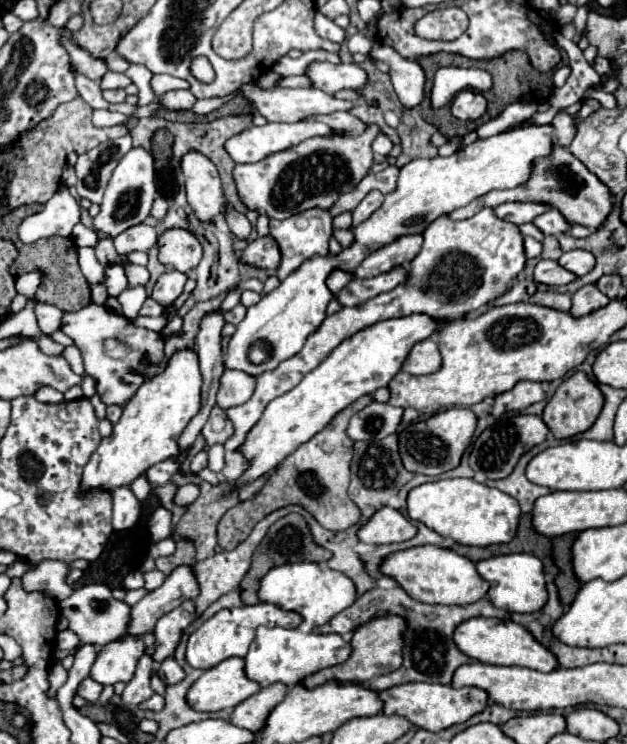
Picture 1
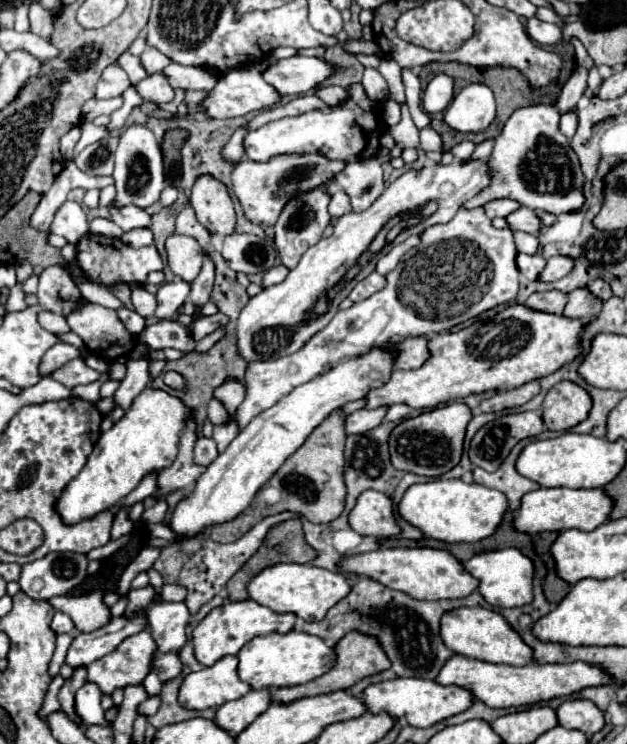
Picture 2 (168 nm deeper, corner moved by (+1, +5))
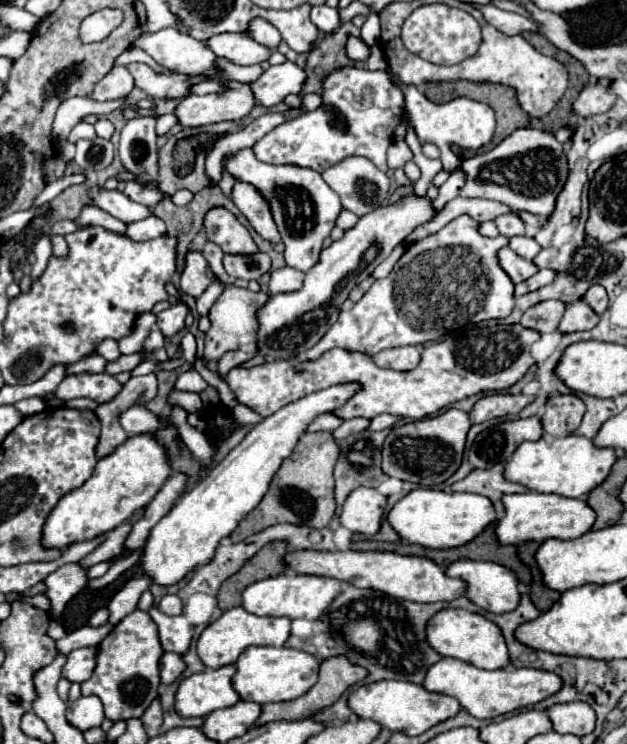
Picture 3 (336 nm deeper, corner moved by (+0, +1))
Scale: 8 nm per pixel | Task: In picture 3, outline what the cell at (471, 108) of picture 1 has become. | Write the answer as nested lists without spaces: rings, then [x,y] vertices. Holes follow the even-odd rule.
[[[410,85],[406,87],[406,113],[414,133],[418,135],[420,143],[434,143],[442,153],[444,171],[456,171],[460,167],[460,159],[450,151],[450,145],[458,145],[462,149],[480,149],[492,139],[494,133],[494,111],[486,103],[478,103],[466,97],[458,97],[448,103],[432,103],[424,97],[424,93]]]

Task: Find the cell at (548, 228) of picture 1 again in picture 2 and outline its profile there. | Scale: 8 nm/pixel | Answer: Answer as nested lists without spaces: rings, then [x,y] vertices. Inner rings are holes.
[[[521,207],[517,211],[513,211],[509,217],[509,229],[513,231],[525,231],[525,233],[531,233],[531,235],[539,235],[543,223],[541,223],[541,217],[529,209],[529,207]]]

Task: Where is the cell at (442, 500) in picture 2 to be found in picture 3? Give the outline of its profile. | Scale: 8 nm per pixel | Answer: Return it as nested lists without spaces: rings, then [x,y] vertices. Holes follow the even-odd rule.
[[[420,487],[402,497],[390,509],[386,519],[404,543],[416,543],[428,549],[450,549],[460,547],[480,535],[492,521],[496,521],[496,513],[492,503],[482,495],[446,493],[438,489]]]

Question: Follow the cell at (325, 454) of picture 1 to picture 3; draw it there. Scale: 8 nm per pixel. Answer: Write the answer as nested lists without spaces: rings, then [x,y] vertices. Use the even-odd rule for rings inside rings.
[[[328,431],[318,433],[304,433],[294,451],[282,461],[280,469],[276,471],[268,493],[260,501],[260,505],[236,527],[230,535],[234,543],[244,541],[246,537],[278,525],[278,523],[292,523],[292,525],[308,525],[308,527],[326,527],[334,515],[334,479],[332,469],[338,459],[338,445]]]

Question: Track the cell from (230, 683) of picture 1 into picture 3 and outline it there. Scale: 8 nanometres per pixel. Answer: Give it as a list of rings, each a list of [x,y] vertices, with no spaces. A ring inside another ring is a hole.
[[[226,665],[220,669],[206,669],[202,673],[194,673],[192,677],[186,677],[180,681],[178,691],[176,691],[176,701],[174,701],[174,709],[180,717],[206,717],[216,709],[224,709],[224,707],[232,707],[240,697],[238,693],[232,689],[232,675],[236,673],[234,665]]]

